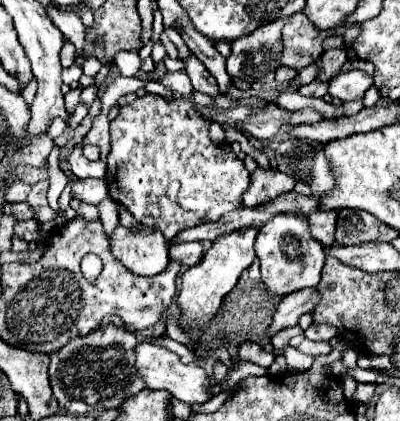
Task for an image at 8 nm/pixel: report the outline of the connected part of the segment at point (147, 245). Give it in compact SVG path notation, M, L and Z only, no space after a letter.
M118 226L110 240L112 254L138 276L156 276L168 266L168 240L156 228L128 232Z

